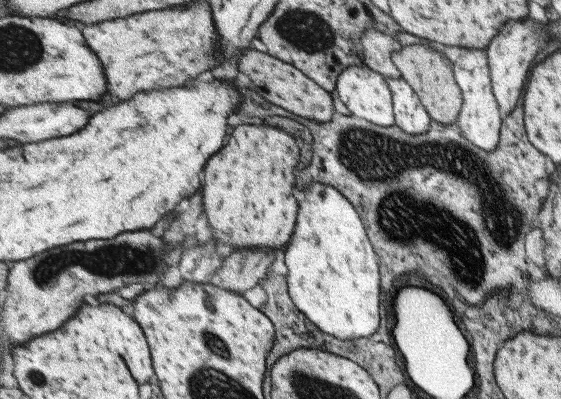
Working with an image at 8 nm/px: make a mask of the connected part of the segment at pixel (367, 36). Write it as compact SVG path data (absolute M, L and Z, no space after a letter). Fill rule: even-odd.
M366 28L362 34L363 64L386 78L401 77L400 70L392 60L392 53L401 48L396 38L380 30Z

